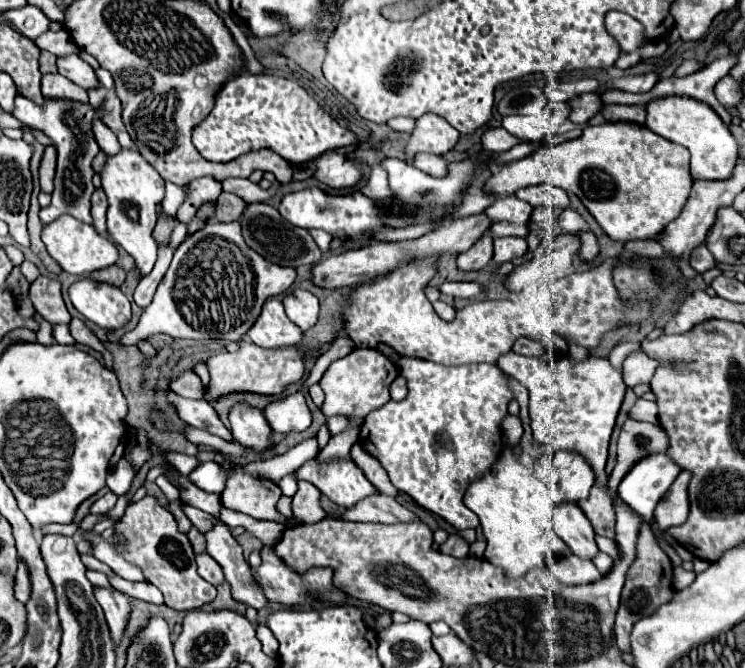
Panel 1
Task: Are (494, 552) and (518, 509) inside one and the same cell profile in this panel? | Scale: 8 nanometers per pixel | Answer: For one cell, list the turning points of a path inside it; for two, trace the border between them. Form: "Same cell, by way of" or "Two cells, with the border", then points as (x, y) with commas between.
Same cell, by way of (522, 526)

